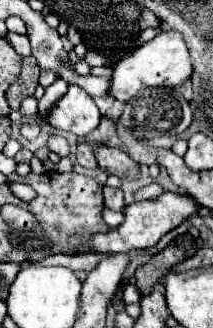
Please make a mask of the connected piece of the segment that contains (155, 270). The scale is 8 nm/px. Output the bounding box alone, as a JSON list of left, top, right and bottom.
[134,245,186,297]

